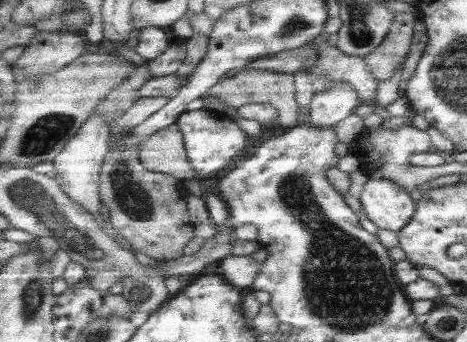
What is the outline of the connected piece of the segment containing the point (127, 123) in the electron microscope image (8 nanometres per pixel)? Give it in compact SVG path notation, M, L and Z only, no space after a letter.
M154 97L152 99L140 98L139 101L124 116L114 119L112 133L119 134L122 130L129 130L141 126L156 113L159 113L173 97Z

